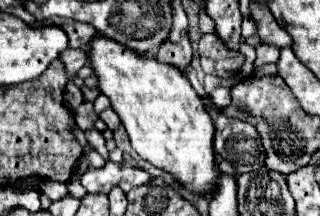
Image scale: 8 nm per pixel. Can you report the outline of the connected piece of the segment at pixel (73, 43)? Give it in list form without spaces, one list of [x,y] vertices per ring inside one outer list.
[[[74,22],[74,38],[70,38],[70,48],[82,48],[82,50],[90,50],[90,42],[94,38],[98,38],[100,34],[96,32],[96,28],[88,26],[88,24],[80,24],[80,22]]]

